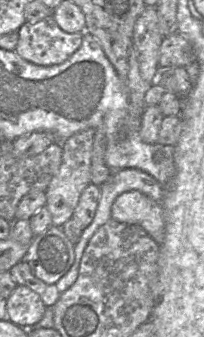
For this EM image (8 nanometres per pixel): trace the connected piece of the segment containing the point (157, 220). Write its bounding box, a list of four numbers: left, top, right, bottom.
[111,190,165,244]

